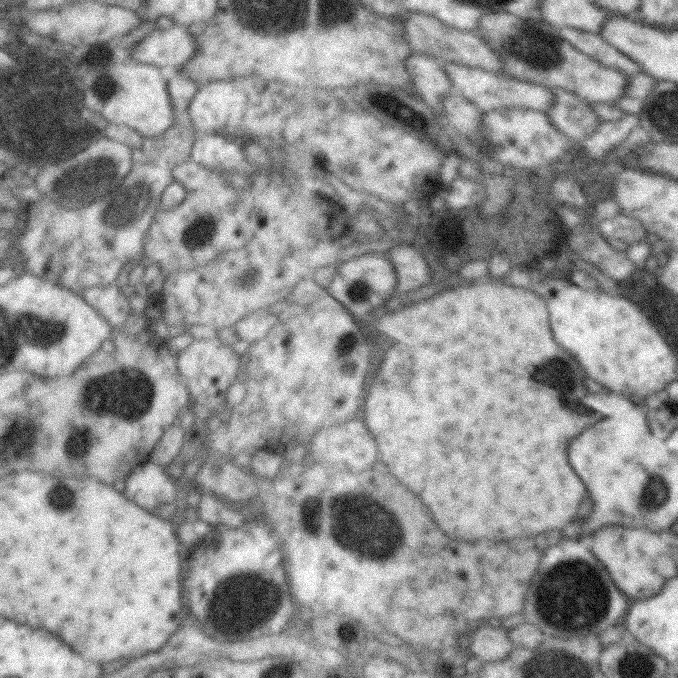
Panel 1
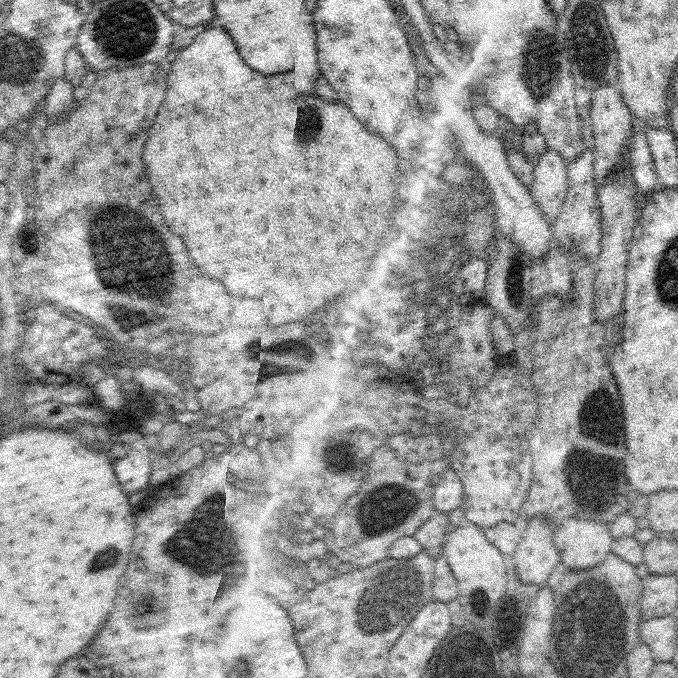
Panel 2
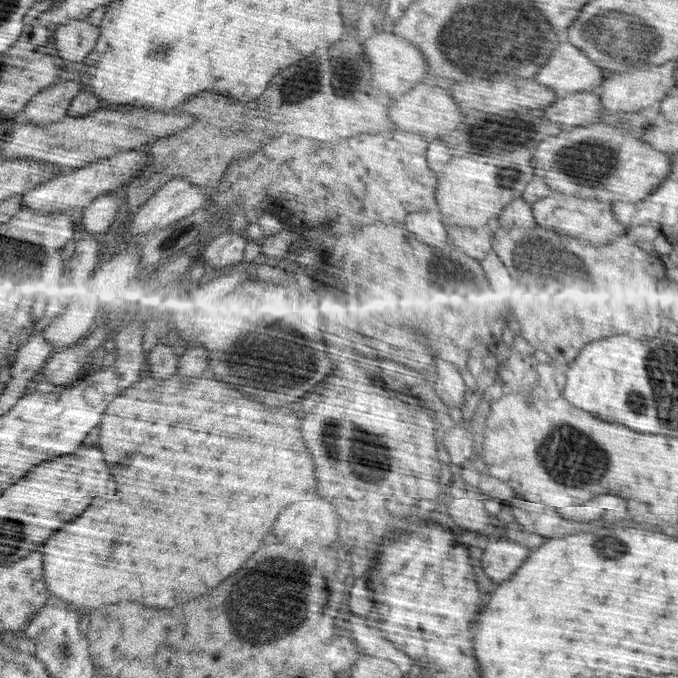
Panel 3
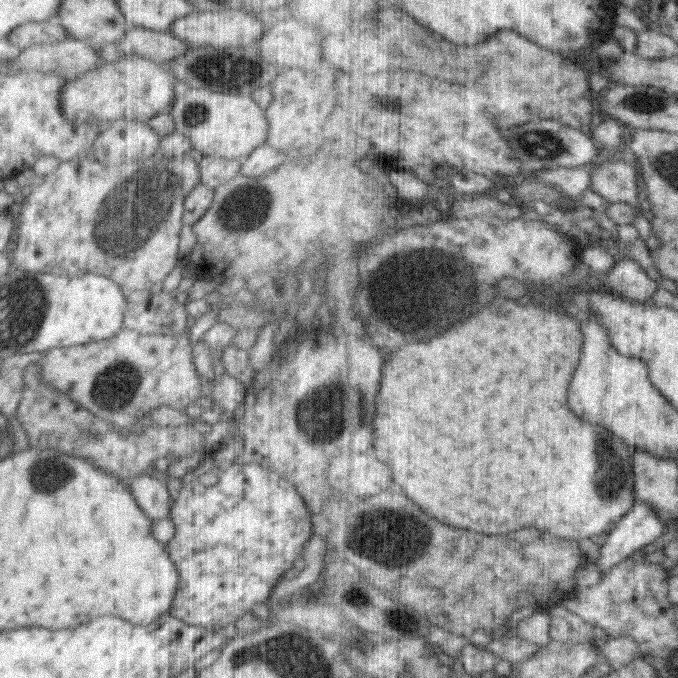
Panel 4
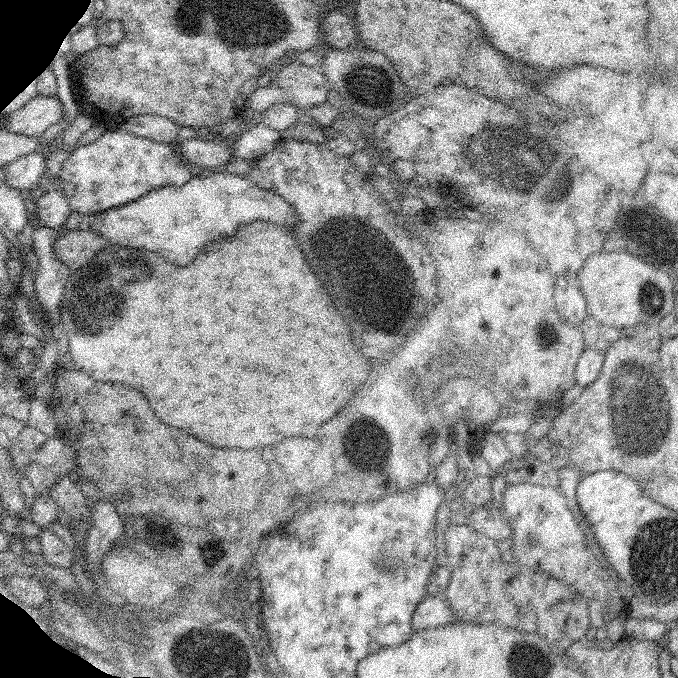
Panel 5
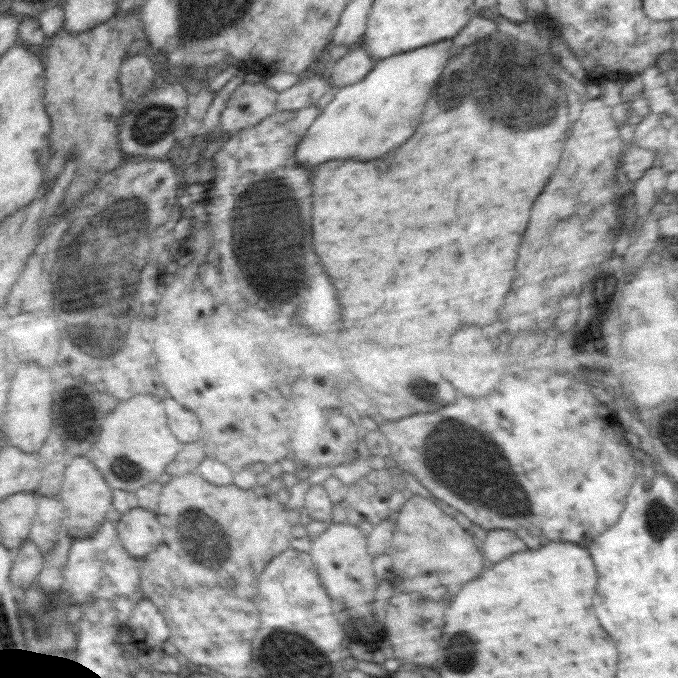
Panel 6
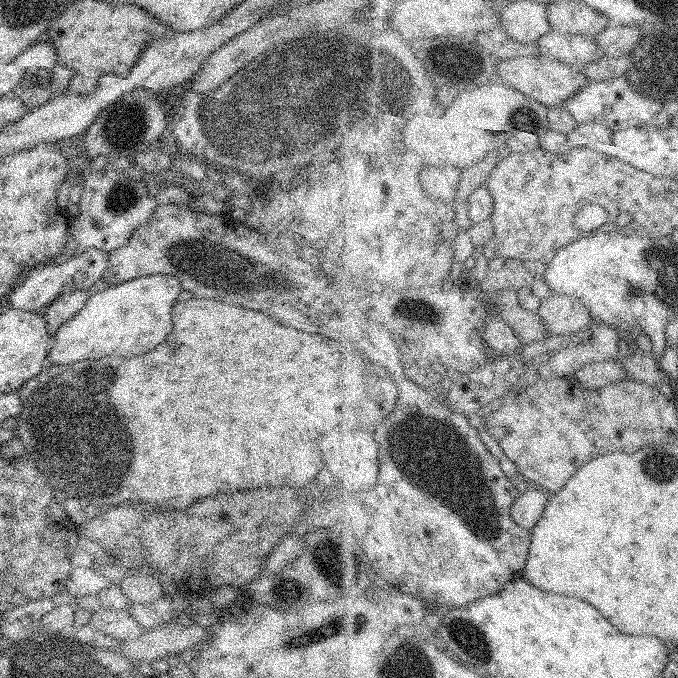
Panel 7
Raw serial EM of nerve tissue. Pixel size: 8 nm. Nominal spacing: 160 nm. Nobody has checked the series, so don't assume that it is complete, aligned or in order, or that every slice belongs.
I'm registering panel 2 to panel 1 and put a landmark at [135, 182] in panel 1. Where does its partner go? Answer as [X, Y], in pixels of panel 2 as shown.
[411, 592]

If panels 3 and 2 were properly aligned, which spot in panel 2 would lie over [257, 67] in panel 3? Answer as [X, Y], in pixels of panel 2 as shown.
[638, 375]

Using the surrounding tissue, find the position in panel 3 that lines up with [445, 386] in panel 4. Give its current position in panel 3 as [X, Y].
[247, 444]

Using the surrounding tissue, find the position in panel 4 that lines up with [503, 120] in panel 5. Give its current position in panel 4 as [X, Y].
[421, 82]

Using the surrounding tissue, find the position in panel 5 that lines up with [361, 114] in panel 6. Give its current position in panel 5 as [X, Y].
[217, 208]

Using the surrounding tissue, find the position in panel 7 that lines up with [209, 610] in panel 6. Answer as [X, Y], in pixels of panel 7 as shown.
[637, 201]

